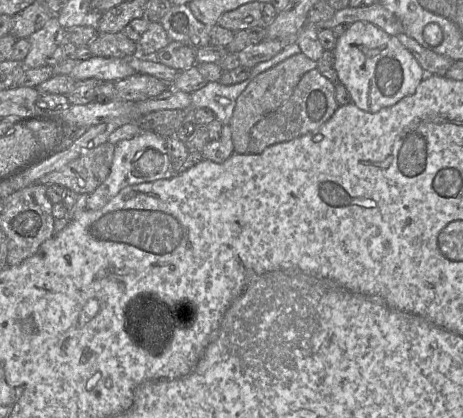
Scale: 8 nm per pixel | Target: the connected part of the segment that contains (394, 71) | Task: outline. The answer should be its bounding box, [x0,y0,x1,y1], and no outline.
[332,21,426,113]

